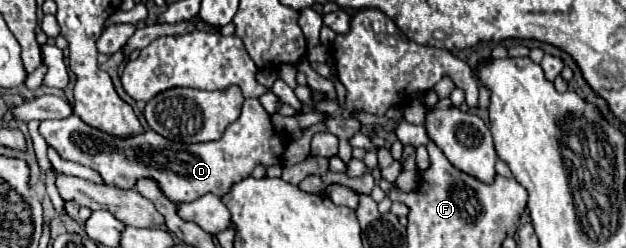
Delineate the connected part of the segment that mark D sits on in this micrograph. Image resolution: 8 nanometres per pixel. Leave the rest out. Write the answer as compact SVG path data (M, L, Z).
M245 99L239 119L227 127L221 139L209 143L175 143L165 137L157 137L153 131L145 131L141 137L129 137L129 141L117 141L117 137L109 137L107 133L89 127L77 115L41 121L39 133L63 159L99 171L107 185L131 189L137 179L153 177L163 193L175 203L189 203L205 193L223 197L235 183L247 179L257 165L283 165L283 155L289 143L289 139L281 137L281 133L273 129L271 117L261 107L259 99Z

